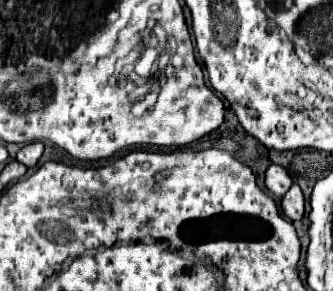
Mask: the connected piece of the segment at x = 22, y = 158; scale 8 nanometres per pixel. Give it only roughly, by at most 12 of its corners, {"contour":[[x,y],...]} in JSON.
{"contour":[[29,143],[17,153],[17,161],[35,167],[43,143]]}

